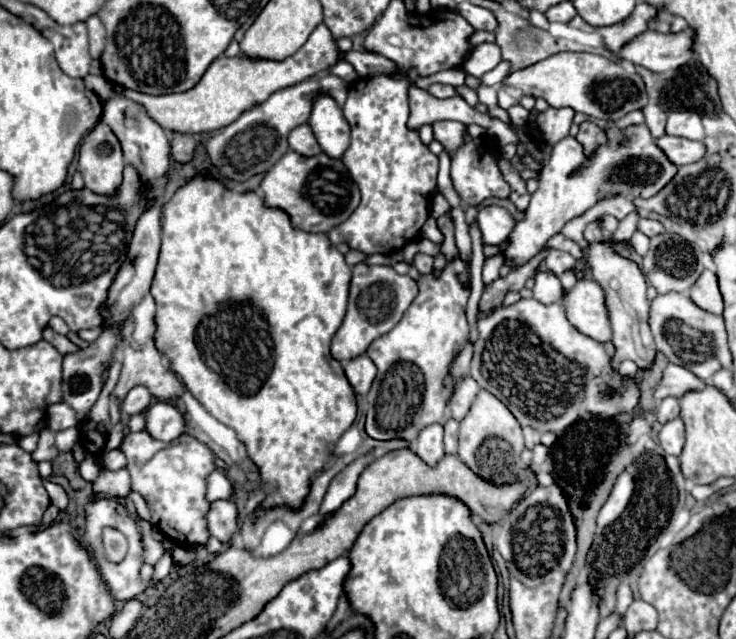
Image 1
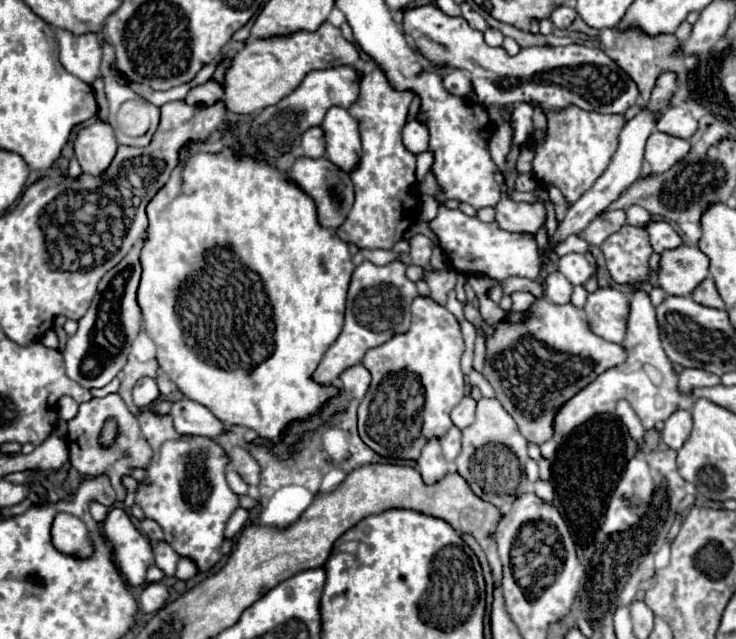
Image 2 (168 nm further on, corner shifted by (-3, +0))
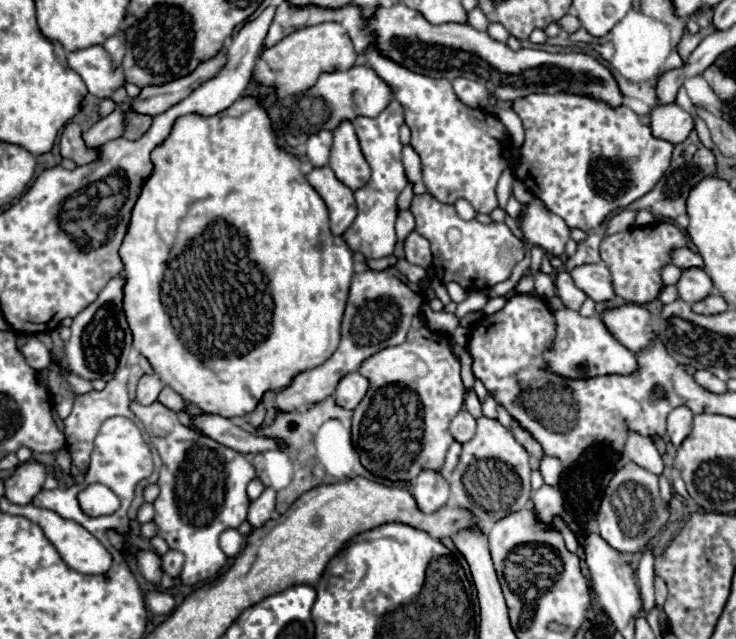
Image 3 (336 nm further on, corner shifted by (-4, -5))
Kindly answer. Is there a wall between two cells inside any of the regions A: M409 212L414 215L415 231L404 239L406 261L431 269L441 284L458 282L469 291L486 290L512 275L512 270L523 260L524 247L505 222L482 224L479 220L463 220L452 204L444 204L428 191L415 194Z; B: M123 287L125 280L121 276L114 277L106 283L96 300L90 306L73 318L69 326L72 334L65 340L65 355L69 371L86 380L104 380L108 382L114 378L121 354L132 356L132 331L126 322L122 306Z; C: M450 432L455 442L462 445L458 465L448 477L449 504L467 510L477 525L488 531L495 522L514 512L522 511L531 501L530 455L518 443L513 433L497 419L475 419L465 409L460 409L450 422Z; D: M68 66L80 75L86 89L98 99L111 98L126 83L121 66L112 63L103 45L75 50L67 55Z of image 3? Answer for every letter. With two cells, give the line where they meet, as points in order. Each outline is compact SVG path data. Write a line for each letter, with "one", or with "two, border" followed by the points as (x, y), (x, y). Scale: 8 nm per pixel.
A: two, border (414, 231), (417, 231), (429, 243), (431, 268)
B: one
C: two, border (477, 419), (474, 434), (462, 445)
D: one

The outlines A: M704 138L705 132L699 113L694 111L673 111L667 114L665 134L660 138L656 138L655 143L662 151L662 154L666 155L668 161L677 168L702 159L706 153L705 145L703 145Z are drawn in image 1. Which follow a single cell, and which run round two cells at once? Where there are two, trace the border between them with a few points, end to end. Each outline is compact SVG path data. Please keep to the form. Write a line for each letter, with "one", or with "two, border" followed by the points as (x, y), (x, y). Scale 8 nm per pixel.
A: two, border (665, 134), (691, 138), (702, 142)

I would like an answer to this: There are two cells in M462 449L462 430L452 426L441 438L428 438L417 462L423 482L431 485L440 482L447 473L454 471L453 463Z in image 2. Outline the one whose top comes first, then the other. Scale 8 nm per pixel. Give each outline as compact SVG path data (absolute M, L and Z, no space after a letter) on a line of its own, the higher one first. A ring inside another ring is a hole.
M452 426L445 435L441 436L440 445L445 459L453 464L462 449L462 430Z
M437 436L428 438L416 462L416 469L421 473L423 482L428 485L440 482L444 475L454 471L453 465L443 456L440 438Z

